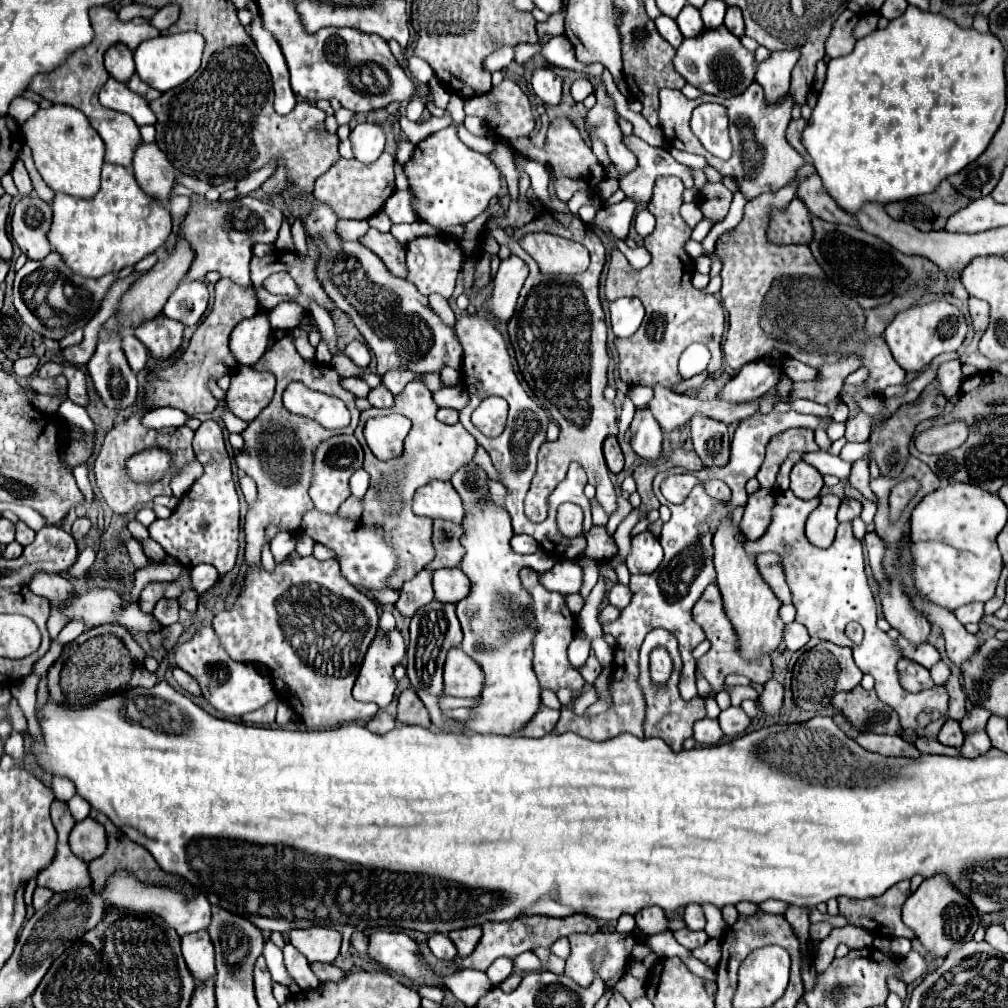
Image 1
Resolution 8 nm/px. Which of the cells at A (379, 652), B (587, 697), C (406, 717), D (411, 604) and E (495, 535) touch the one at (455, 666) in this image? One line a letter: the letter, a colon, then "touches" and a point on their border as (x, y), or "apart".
A: apart
B: apart
C: apart
D: apart
E: touches (479, 665)

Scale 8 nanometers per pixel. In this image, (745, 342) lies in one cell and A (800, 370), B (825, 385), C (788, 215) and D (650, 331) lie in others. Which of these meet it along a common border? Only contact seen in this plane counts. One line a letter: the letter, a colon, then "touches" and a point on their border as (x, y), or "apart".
A: touches (802, 362)
B: touches (843, 354)
C: touches (767, 226)
D: touches (722, 353)

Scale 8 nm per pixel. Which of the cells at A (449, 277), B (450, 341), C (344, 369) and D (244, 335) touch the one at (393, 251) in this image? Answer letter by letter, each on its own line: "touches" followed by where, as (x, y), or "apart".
A: touches (405, 261)
B: touches (381, 261)
C: apart
D: apart

